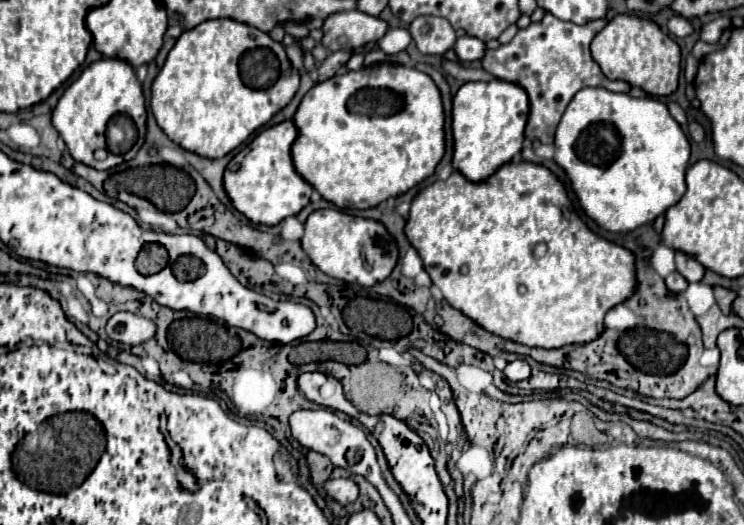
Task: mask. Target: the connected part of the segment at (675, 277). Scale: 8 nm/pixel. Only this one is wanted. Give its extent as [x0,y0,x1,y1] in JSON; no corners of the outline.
[664,271,688,293]

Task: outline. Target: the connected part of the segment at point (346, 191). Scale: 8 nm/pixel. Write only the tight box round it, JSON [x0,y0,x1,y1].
[292,61,444,209]

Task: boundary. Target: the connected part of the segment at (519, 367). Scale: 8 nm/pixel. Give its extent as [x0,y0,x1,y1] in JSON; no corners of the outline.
[504,359,530,381]

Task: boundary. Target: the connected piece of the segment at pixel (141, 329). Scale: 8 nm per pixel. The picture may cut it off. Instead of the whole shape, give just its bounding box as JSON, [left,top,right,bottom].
[105,311,156,345]

